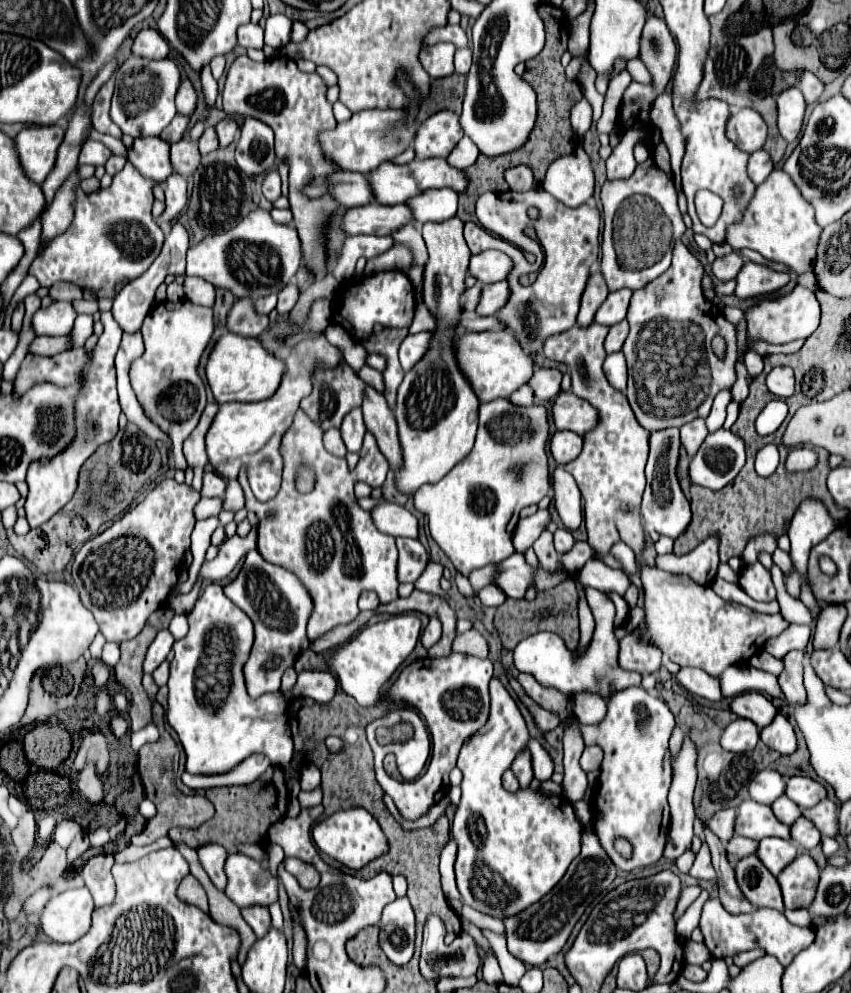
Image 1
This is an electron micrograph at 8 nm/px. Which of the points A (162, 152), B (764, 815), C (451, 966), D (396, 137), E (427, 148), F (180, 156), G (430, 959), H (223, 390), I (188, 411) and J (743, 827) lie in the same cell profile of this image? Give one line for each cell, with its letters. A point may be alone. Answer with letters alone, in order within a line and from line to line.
A
B J
C G
D
E
F
H
I

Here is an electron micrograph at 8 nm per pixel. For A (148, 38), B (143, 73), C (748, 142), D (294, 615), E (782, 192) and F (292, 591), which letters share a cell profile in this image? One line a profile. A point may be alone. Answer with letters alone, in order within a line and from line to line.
A
B
C
D F
E

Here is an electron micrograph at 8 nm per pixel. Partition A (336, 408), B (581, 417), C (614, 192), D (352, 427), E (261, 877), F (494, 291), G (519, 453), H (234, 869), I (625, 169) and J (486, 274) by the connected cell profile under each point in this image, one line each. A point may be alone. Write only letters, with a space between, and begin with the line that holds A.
A
B
C
D
E H
F
G
I
J

